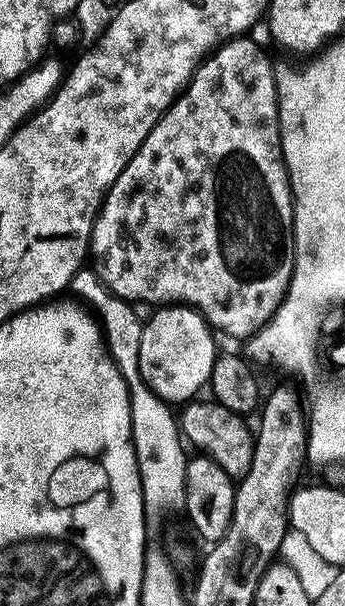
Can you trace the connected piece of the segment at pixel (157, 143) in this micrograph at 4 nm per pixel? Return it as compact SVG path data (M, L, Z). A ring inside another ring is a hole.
M249 38L225 41L202 63L194 72L189 87L162 114L151 134L147 134L143 146L139 146L131 162L127 162L119 178L105 193L101 210L93 222L91 260L101 264L101 283L114 297L130 302L142 300L154 306L185 305L195 308L218 333L249 338L272 319L289 288L293 270L293 194L289 191L289 169L281 154L281 127L277 113L279 80L273 77L273 64L265 57L264 50L255 41L245 39Z

